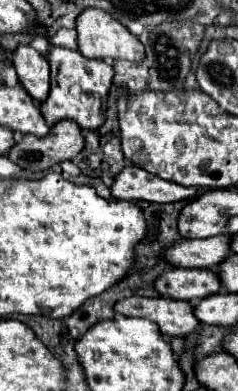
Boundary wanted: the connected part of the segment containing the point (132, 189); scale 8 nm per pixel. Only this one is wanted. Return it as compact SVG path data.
M125 166L111 184L111 196L117 200L147 200L155 204L191 200L197 196L197 188L177 186L173 182L161 180L137 166Z

